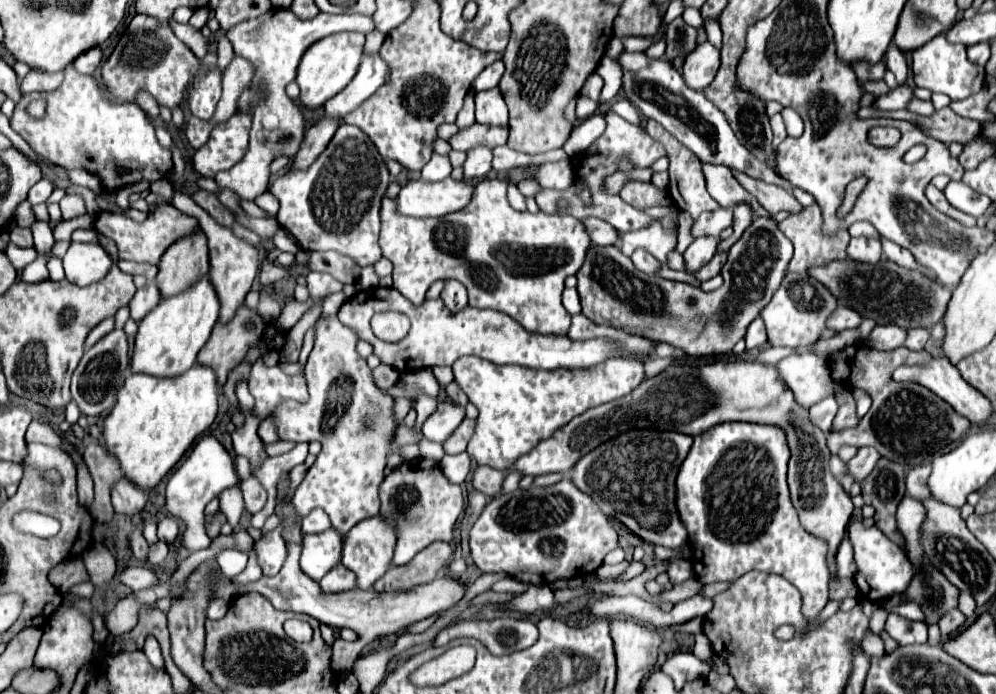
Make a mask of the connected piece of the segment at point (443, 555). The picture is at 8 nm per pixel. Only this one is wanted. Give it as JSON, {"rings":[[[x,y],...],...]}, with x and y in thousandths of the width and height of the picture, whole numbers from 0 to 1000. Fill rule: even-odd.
{"rings":[[[438,780],[424,791],[410,814],[394,814],[386,831],[376,840],[378,852],[404,852],[418,843],[432,840],[440,831],[442,823],[454,808],[454,788],[446,780]]]}

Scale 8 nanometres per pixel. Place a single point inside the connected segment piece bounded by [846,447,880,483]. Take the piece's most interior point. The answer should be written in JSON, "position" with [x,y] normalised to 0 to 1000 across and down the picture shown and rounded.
{"position":[863,673]}

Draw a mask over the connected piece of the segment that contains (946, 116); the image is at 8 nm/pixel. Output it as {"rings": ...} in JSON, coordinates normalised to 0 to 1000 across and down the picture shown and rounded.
{"rings":[[[869,154],[862,157],[863,170],[874,169],[902,169],[902,171],[912,171],[914,177],[922,180],[930,195],[946,203],[946,206],[972,206],[976,200],[980,200],[984,195],[984,177],[982,174],[974,174],[968,169],[962,169],[954,154],[940,160],[936,169],[926,169],[920,163],[914,163],[913,159],[900,160],[884,160],[878,154]]]}

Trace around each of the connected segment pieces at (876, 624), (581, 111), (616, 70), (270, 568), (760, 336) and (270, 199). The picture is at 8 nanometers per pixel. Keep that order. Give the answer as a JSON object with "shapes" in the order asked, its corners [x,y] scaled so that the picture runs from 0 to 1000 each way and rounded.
{"shapes":[[[[880,878],[878,880],[878,886],[876,886],[876,892],[873,892],[873,906],[876,906],[876,912],[878,915],[884,915],[886,909],[888,909],[888,898],[890,898],[890,889],[892,889],[892,883],[890,883],[890,878]]],[[[582,137],[578,151],[578,169],[581,173],[589,171],[597,163],[599,156],[599,147],[588,138]]],[[[606,81],[598,102],[606,114],[606,128],[604,128],[602,148],[610,148],[620,134],[620,128],[624,125],[624,97],[618,85]]],[[[281,754],[275,765],[259,777],[255,791],[259,794],[259,811],[265,829],[277,829],[289,803],[289,782],[285,777],[285,754]]],[[[759,457],[753,468],[751,468],[751,477],[749,477],[749,503],[757,503],[757,500],[763,500],[769,494],[769,474],[767,474],[767,465],[763,457]]],[[[267,275],[267,278],[263,278],[263,281],[257,287],[257,295],[259,295],[261,301],[265,301],[265,304],[273,307],[273,310],[277,310],[277,307],[279,307],[279,287],[277,287],[275,281],[271,281],[269,275]]]]}

